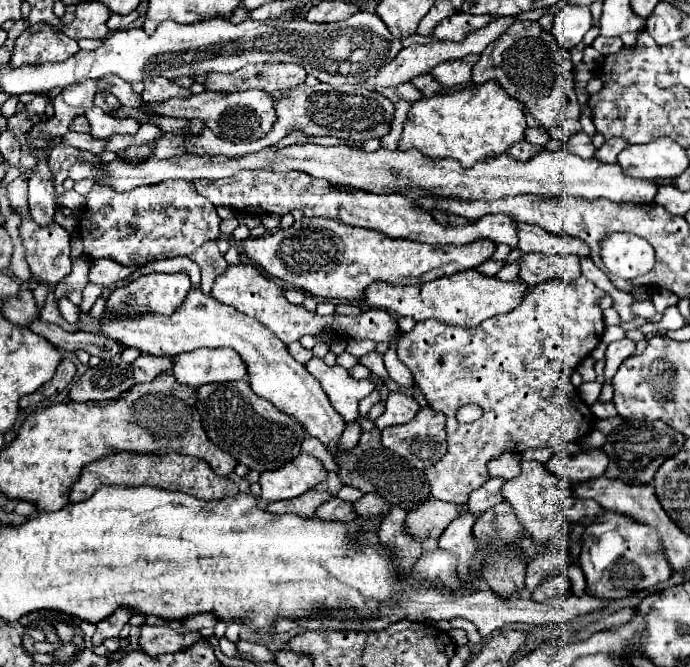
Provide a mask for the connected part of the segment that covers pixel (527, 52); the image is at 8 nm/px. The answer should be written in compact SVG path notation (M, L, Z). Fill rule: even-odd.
M514 21L494 43L490 43L472 69L472 83L496 81L502 89L524 103L534 119L546 129L560 129L564 135L580 133L580 105L574 93L574 65L570 53L556 45L552 33L542 31L536 21Z

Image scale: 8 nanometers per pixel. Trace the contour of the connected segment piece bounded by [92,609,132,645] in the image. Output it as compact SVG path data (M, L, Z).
M116 609L112 615L108 615L104 621L96 623L96 633L92 637L94 645L100 645L104 639L110 639L110 637L118 637L120 629L128 623L128 619L132 617L130 609Z

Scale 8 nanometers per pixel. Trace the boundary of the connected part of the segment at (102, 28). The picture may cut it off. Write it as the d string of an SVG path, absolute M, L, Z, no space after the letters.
M84 1L76 5L76 17L70 25L60 27L58 31L72 37L72 39L104 39L108 37L106 21L110 17L110 11L106 5L100 5L98 1Z

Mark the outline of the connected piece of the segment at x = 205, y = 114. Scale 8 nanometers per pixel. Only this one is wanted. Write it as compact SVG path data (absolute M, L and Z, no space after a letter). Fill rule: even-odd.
M248 89L242 93L214 93L214 91L204 91L200 95L192 95L188 99L168 99L160 105L148 103L150 109L154 109L158 115L168 115L168 117L184 117L184 119L200 119L204 125L212 129L212 133L224 141L230 143L240 143L240 141L256 141L264 137L270 127L276 121L276 107L274 99L270 93L262 89Z

